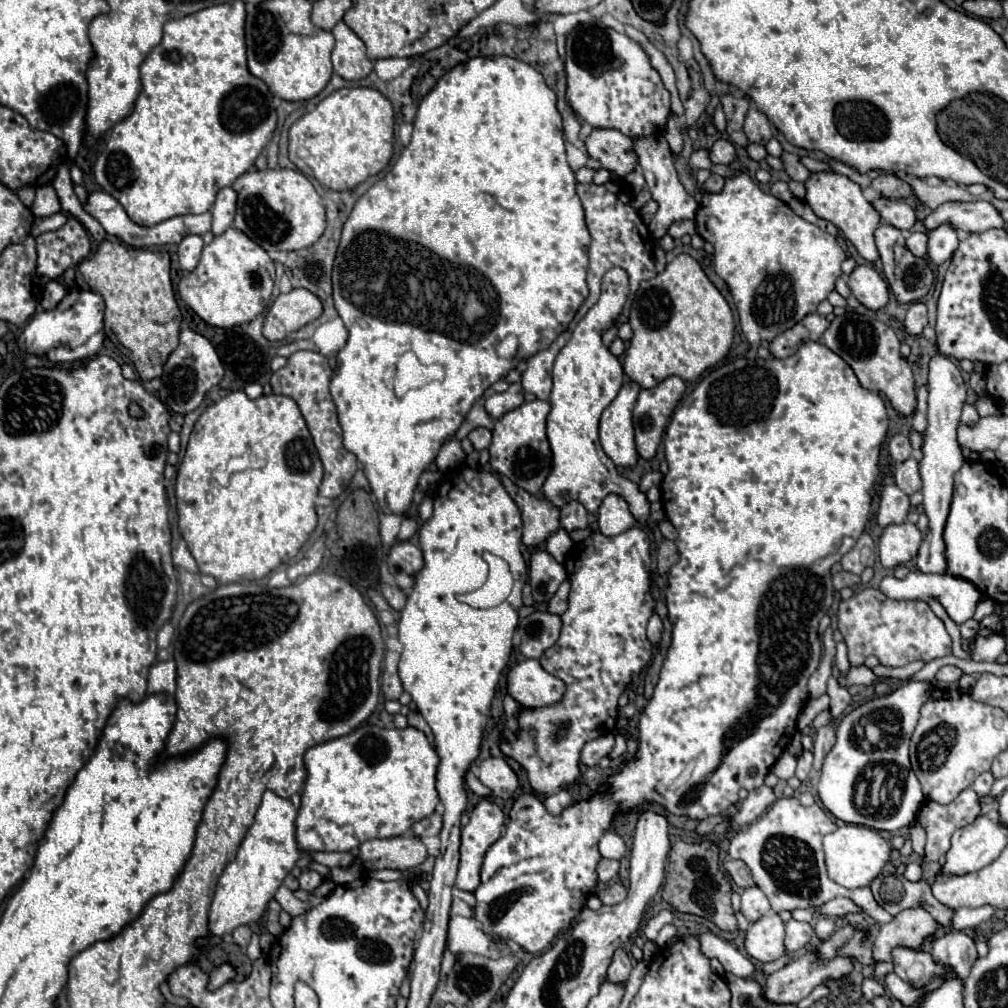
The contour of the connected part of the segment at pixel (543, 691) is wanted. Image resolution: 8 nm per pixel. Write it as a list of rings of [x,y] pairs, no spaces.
[[[525,659],[509,671],[507,691],[521,707],[535,709],[559,703],[565,695],[565,683],[547,673],[537,659]]]

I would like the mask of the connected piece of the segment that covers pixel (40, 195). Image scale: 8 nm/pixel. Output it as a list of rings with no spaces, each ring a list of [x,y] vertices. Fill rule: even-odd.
[[[43,185],[43,187],[37,187],[37,197],[31,205],[31,211],[35,217],[45,217],[45,215],[51,215],[51,213],[57,213],[57,197],[55,197],[55,191],[51,189],[51,185]]]

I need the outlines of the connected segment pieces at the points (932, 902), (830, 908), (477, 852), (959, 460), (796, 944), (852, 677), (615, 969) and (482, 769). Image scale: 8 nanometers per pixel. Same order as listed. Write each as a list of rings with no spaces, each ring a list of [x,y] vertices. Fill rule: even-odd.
[[[903,877],[901,883],[903,883],[903,897],[901,897],[901,901],[897,901],[897,903],[887,903],[887,901],[881,897],[881,879],[875,879],[873,885],[871,885],[875,901],[877,901],[883,909],[887,909],[891,915],[897,915],[897,913],[903,911],[903,909],[923,907],[925,911],[929,911],[929,913],[933,915],[933,919],[935,919],[939,925],[947,927],[947,925],[951,923],[953,911],[947,909],[947,907],[943,907],[943,905],[931,895],[931,885],[929,885],[925,879],[919,879],[919,881],[913,883],[913,881],[907,881],[907,879]]]
[[[833,899],[827,905],[817,907],[815,911],[819,911],[821,915],[829,915],[829,917],[833,917],[833,915],[843,917],[843,915],[849,915],[849,913],[863,913],[863,909],[857,907],[851,899]]]
[[[481,799],[471,813],[471,821],[461,831],[461,863],[455,887],[475,891],[481,883],[479,869],[487,849],[501,837],[505,823],[503,811],[489,799]]]
[[[937,355],[929,363],[929,427],[923,437],[923,459],[921,459],[921,479],[923,479],[923,507],[929,517],[929,531],[917,553],[917,567],[923,573],[945,573],[943,555],[943,527],[947,521],[947,511],[953,495],[953,473],[965,463],[961,447],[957,443],[957,427],[961,421],[961,409],[965,403],[965,381],[957,363],[945,355]]]
[[[789,921],[787,923],[787,935],[785,935],[785,947],[789,953],[805,947],[811,937],[815,935],[811,923],[801,923],[801,921]]]
[[[861,665],[861,667],[855,667],[855,669],[849,669],[841,679],[837,679],[839,681],[839,685],[843,685],[843,687],[851,687],[851,685],[873,685],[875,681],[879,681],[875,675],[873,675],[873,671],[869,669],[869,667],[865,667],[865,665]]]
[[[619,947],[615,953],[613,953],[613,959],[611,959],[611,965],[607,969],[607,977],[613,981],[613,983],[623,983],[629,979],[629,973],[631,973],[631,959],[629,959],[629,953]]]
[[[487,757],[479,763],[479,781],[499,799],[509,799],[517,789],[517,775],[501,757]]]

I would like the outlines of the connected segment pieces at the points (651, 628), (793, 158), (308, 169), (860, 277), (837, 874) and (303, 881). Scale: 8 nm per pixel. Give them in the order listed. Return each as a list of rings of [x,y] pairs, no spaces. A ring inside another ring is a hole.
[[[653,613],[653,617],[649,619],[647,623],[647,639],[651,641],[651,645],[657,645],[659,639],[661,639],[661,631],[663,631],[663,625],[661,625],[661,619],[657,613]]]
[[[783,151],[781,161],[783,161],[783,167],[785,167],[787,175],[789,175],[793,181],[805,181],[805,179],[807,179],[809,171],[807,171],[807,169],[805,169],[805,165],[797,159],[797,155]]]
[[[355,87],[339,89],[325,97],[311,113],[305,113],[289,129],[289,159],[303,171],[303,175],[317,179],[323,187],[333,191],[347,191],[363,183],[365,179],[383,171],[393,157],[393,133],[395,117],[393,105],[375,89]]]
[[[859,265],[849,275],[849,287],[853,291],[853,297],[867,309],[877,311],[889,303],[889,287],[873,269],[873,265]]]
[[[843,825],[837,831],[829,833],[823,839],[823,845],[825,845],[825,863],[827,863],[829,877],[835,883],[839,883],[843,887],[851,887],[851,889],[869,885],[883,871],[883,867],[891,861],[889,841],[883,839],[879,831],[869,829],[869,827]]]
[[[305,871],[299,877],[299,887],[307,893],[313,893],[321,885],[321,881],[323,881],[323,877],[317,871]]]

